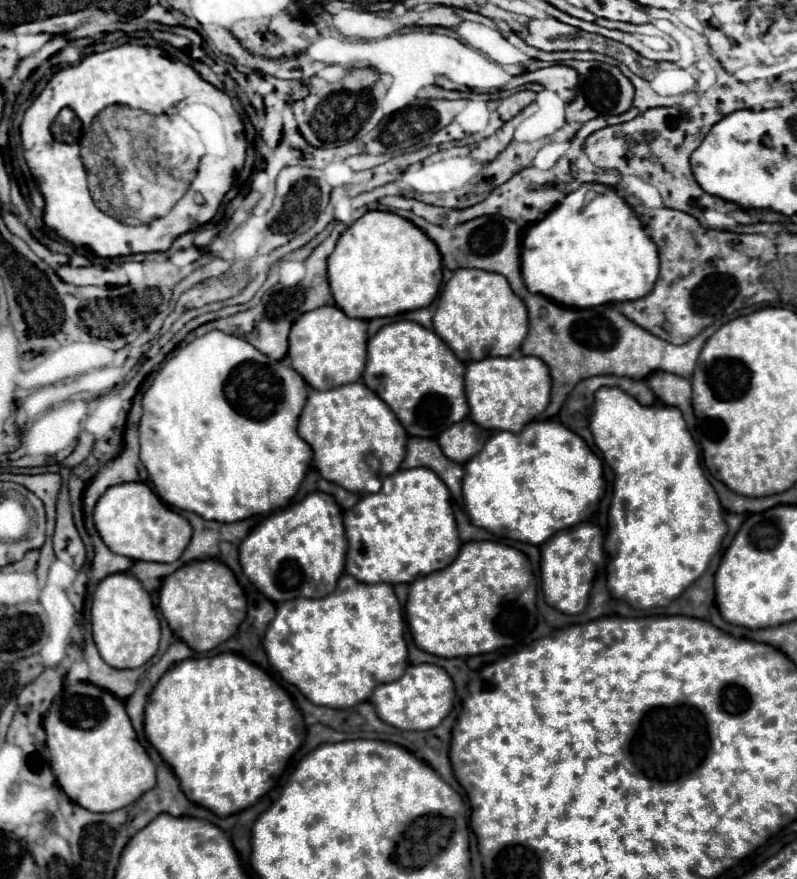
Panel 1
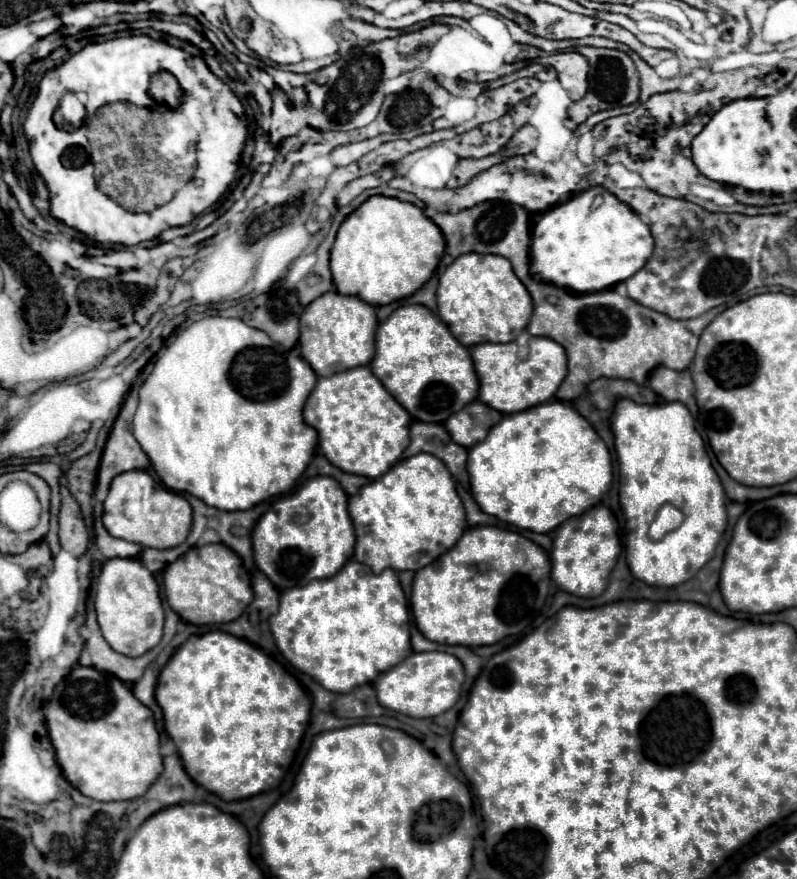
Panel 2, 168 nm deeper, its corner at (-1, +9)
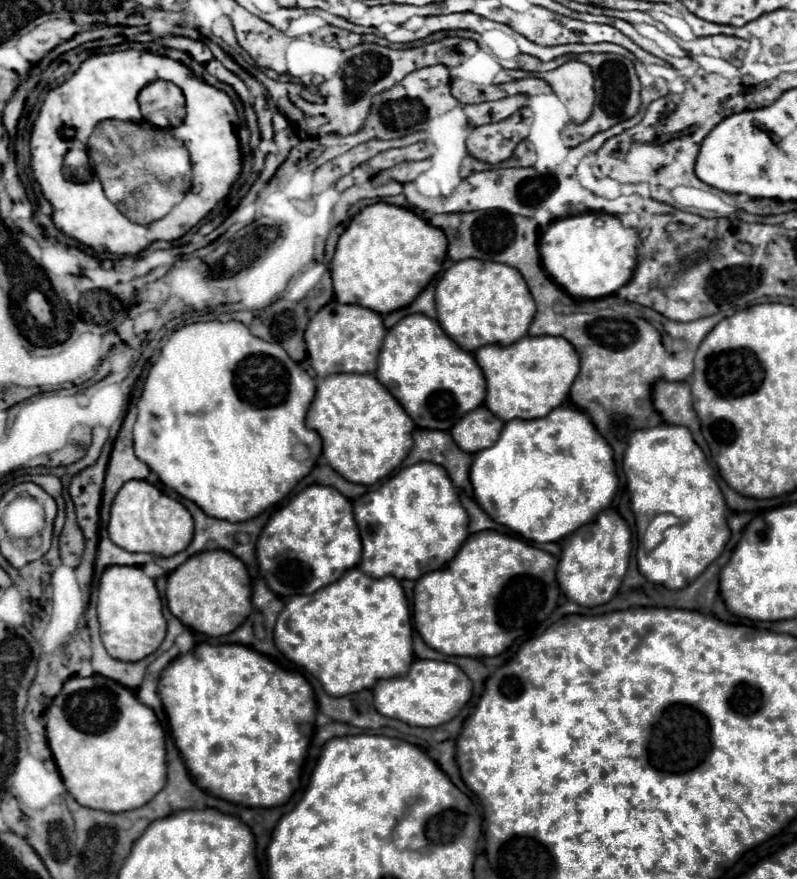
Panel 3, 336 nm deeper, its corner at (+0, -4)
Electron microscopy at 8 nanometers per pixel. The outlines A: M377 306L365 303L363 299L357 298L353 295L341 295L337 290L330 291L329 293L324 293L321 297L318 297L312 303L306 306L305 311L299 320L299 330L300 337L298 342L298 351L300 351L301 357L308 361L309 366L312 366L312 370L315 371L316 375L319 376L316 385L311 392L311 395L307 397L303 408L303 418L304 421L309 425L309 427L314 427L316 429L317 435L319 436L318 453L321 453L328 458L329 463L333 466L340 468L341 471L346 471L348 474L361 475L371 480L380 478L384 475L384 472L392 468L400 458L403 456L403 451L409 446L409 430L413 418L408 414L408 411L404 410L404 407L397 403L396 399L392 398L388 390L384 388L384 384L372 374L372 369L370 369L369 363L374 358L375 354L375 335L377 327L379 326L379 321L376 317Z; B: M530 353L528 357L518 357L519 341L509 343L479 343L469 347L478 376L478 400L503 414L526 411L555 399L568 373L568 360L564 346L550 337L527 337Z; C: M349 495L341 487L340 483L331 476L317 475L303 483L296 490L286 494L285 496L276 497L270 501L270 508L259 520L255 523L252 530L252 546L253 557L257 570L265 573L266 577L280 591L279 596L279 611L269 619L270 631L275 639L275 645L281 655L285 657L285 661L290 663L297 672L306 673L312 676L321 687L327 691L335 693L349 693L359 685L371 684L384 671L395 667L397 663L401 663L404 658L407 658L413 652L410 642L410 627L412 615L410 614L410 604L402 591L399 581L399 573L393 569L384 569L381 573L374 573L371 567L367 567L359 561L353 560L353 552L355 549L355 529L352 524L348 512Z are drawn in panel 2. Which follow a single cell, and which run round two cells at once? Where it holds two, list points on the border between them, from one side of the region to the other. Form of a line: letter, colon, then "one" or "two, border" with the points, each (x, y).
A: two, border (368, 365), (361, 364), (319, 377)
B: one
C: two, border (351, 559), (330, 577), (314, 579), (306, 584), (288, 587), (280, 591)

